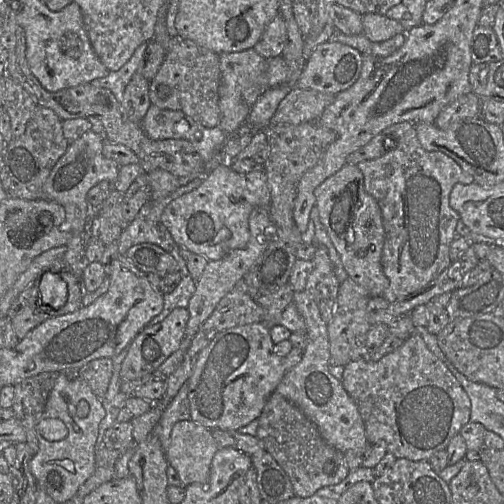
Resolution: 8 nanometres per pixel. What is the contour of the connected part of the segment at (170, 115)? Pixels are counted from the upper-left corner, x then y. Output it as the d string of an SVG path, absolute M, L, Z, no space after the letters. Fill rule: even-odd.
M151 104L141 125L150 139L184 139L192 143L197 141L194 137L197 131L187 127L193 122L197 123L182 111L160 109Z

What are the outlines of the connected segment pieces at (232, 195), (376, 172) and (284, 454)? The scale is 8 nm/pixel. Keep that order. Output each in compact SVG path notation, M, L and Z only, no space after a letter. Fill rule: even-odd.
M224 161L207 173L197 188L170 202L162 212L161 221L178 247L215 261L247 245L249 215L255 208L269 208L270 203L270 187L264 170L238 173Z
M410 122L393 124L380 133L386 138L384 154L359 162L357 167L363 174L366 192L376 199L381 209L385 232L381 265L389 280L389 286L382 293L382 297L391 303L423 288L452 263L450 246L457 236L456 226L460 215L449 204L450 193L456 183L472 184L474 178L445 153L426 151L417 138L415 125Z
M278 392L271 393L258 420L256 436L288 475L295 495L310 497L319 489L339 484L347 477L350 470L345 454L327 444L312 421Z

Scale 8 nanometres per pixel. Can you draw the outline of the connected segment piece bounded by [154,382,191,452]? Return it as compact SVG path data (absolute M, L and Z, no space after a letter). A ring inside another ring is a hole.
M185 382L173 400L163 409L154 435L159 439L163 449L168 449L170 436L174 425L179 421L190 420L190 402L188 399L188 384Z

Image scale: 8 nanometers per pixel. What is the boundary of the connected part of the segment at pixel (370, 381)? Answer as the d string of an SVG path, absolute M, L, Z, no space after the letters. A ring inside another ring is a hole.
M418 332L377 361L362 357L348 363L344 366L341 383L358 407L368 443L384 440L387 451L396 458L428 461L438 451L446 450L450 440L470 422L471 402L467 393L444 362L429 350Z

